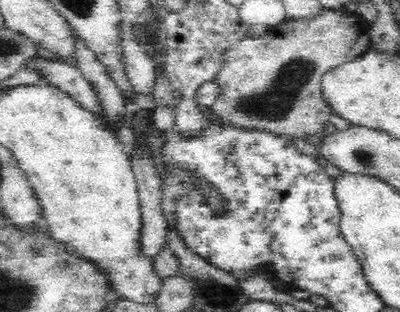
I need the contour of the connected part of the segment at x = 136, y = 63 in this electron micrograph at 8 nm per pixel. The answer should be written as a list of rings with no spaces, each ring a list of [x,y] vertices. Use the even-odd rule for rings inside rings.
[[[123,22],[122,37],[124,40],[126,73],[134,86],[134,91],[143,94],[143,96],[153,95],[160,63],[139,45],[134,26]]]

